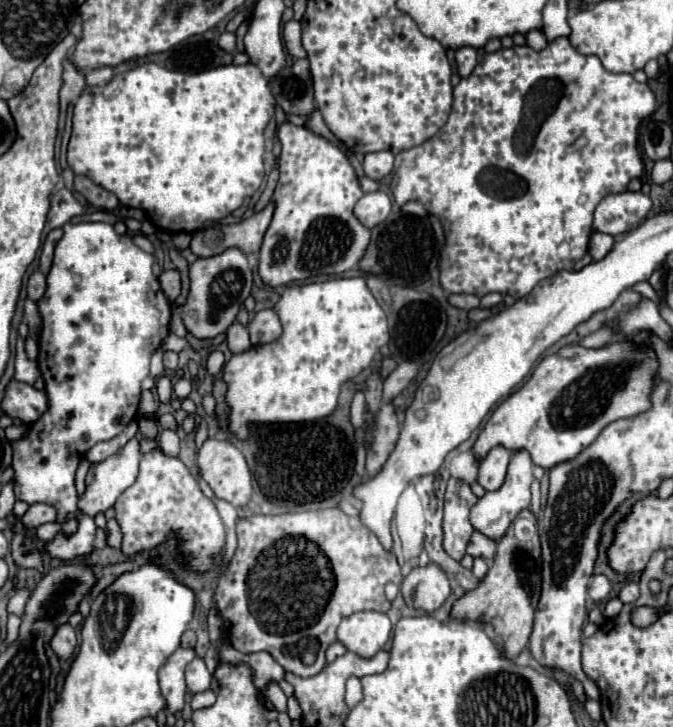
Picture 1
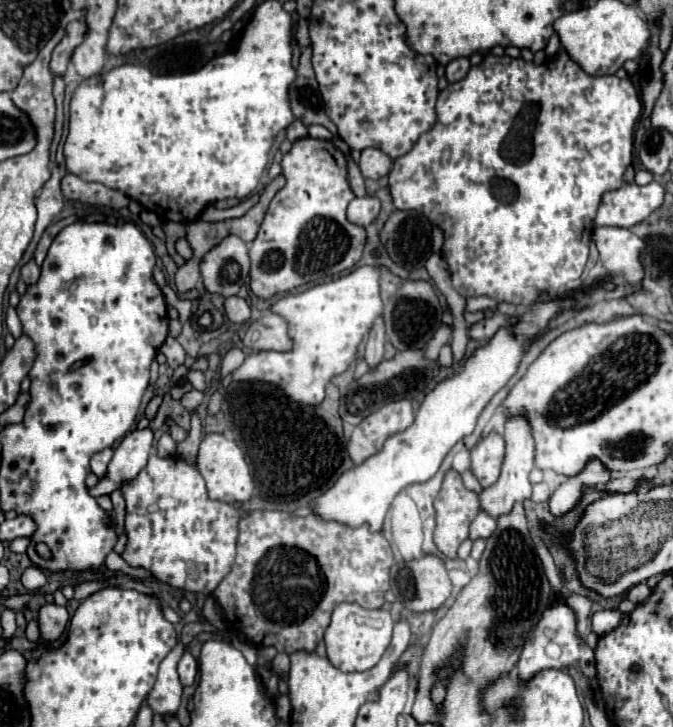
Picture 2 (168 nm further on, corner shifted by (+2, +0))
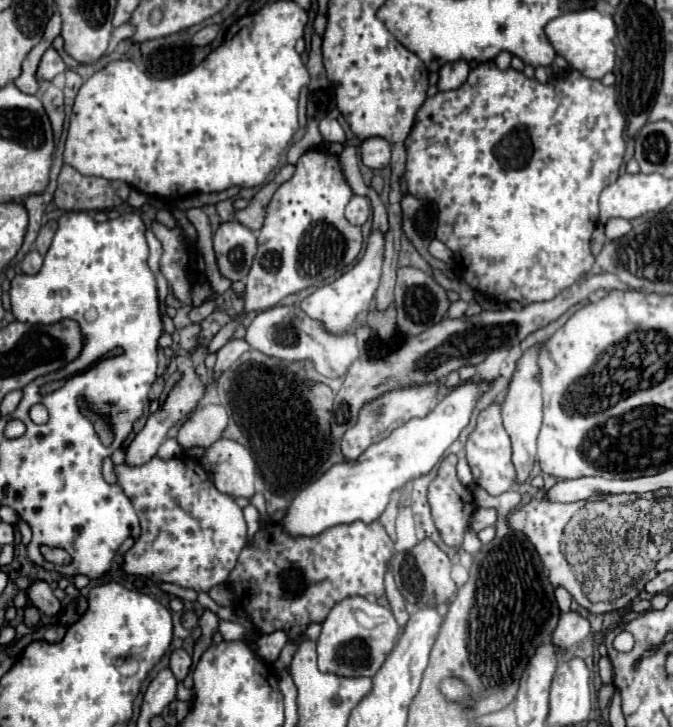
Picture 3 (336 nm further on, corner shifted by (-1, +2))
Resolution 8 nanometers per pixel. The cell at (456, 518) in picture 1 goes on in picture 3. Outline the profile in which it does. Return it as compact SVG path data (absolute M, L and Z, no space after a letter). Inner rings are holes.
M450 454L442 460L440 468L438 468L438 474L436 478L430 482L428 486L428 504L430 504L430 510L432 510L432 518L436 522L436 528L442 536L442 540L448 544L448 546L460 546L462 544L462 538L464 538L464 532L468 528L468 520L474 512L474 500L472 500L472 494L466 486L460 484L460 480L456 478L456 456Z

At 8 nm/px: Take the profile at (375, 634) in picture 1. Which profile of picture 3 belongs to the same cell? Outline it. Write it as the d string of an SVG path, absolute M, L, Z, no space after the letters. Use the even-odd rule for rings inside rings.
M346 598L338 602L322 622L322 632L316 642L320 672L346 678L372 678L384 664L386 656L392 652L398 630L400 628L392 610L378 602L370 602L366 598Z

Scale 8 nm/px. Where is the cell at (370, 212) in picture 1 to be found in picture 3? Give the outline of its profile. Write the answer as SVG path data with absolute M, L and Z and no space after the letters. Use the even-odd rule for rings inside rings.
M352 196L352 200L346 206L346 218L348 222L362 226L370 216L370 202L364 196Z

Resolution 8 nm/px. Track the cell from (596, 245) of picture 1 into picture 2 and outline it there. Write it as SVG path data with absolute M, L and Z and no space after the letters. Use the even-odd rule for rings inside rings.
M595 228L593 242L599 250L599 262L607 272L621 274L623 280L641 288L645 268L641 256L645 254L645 242L627 228Z

